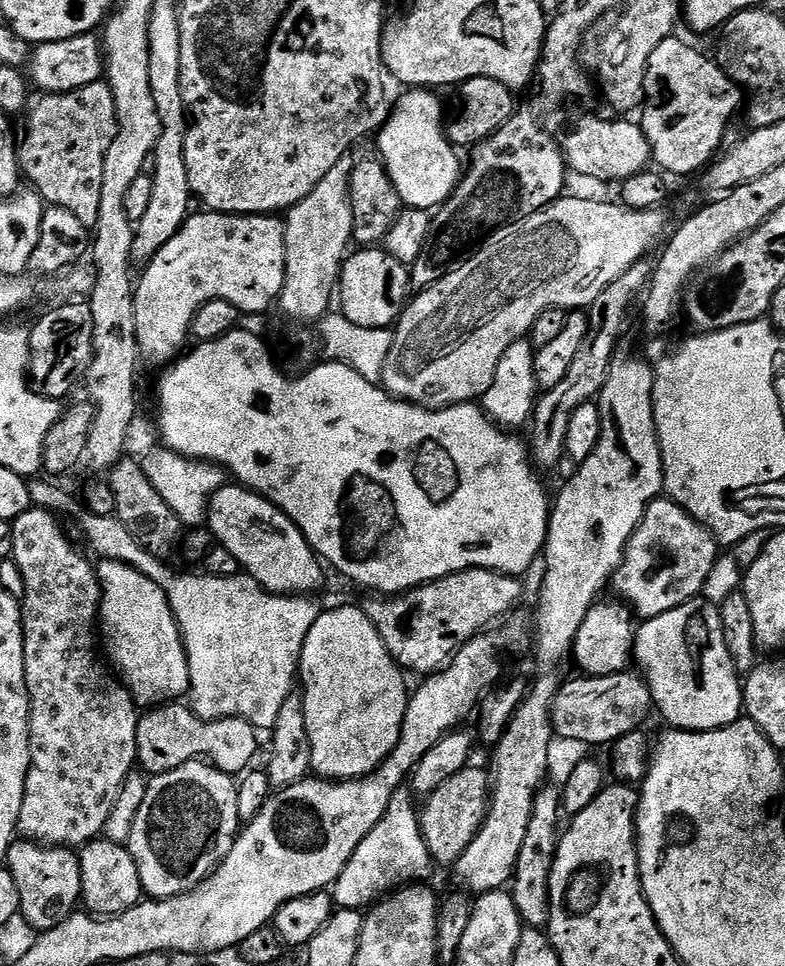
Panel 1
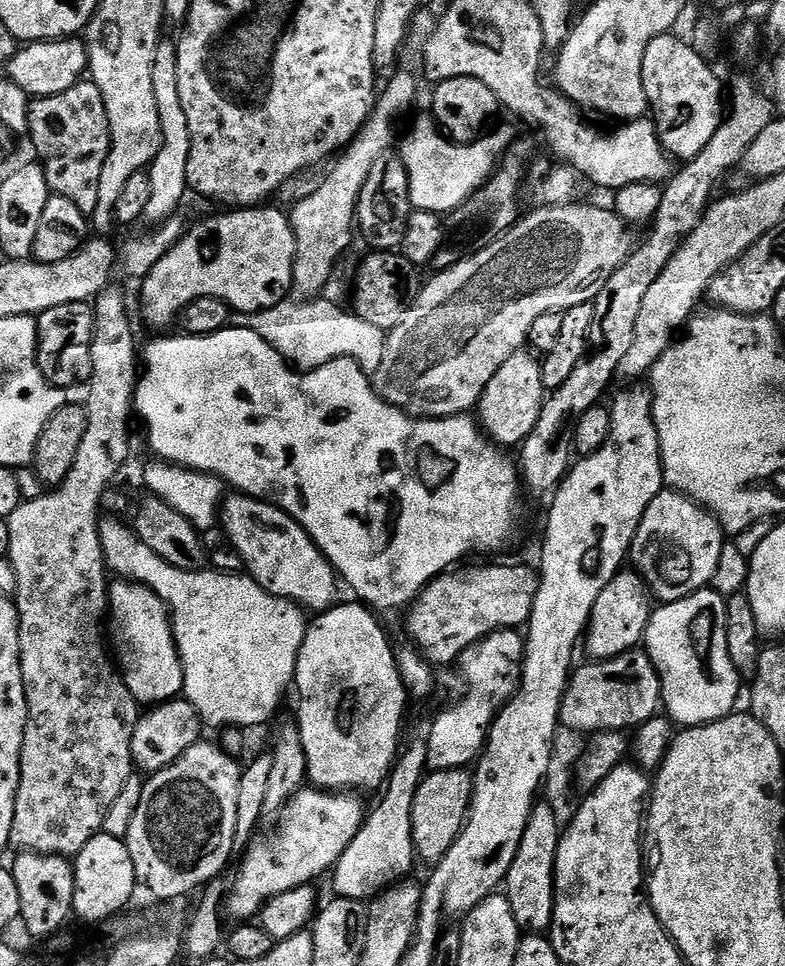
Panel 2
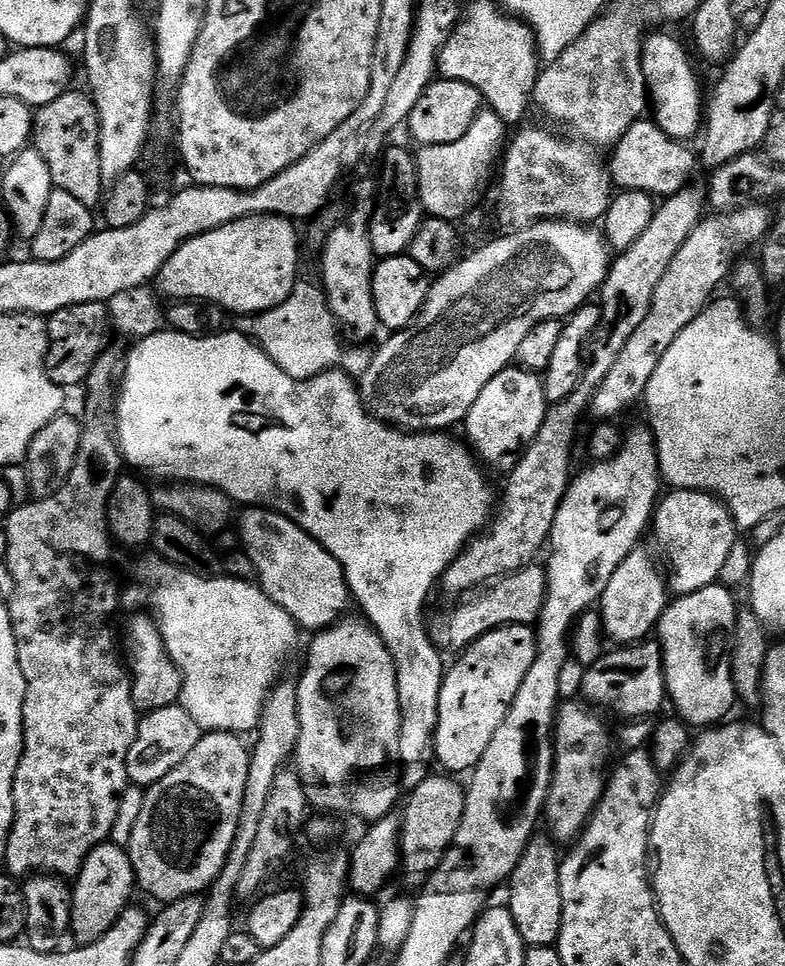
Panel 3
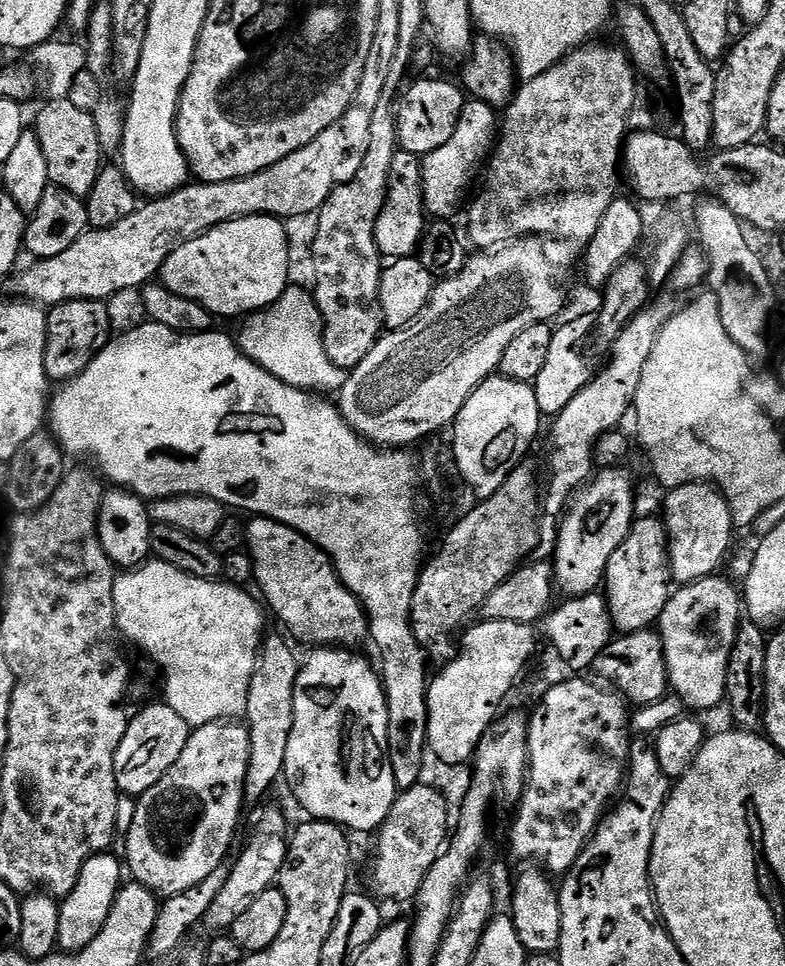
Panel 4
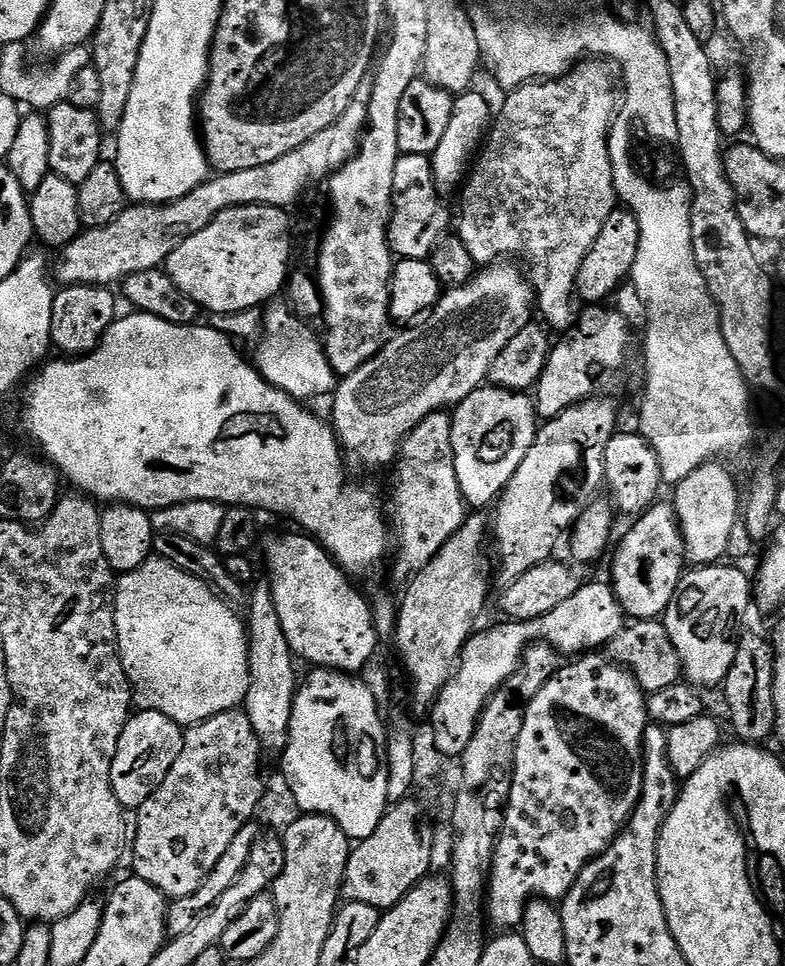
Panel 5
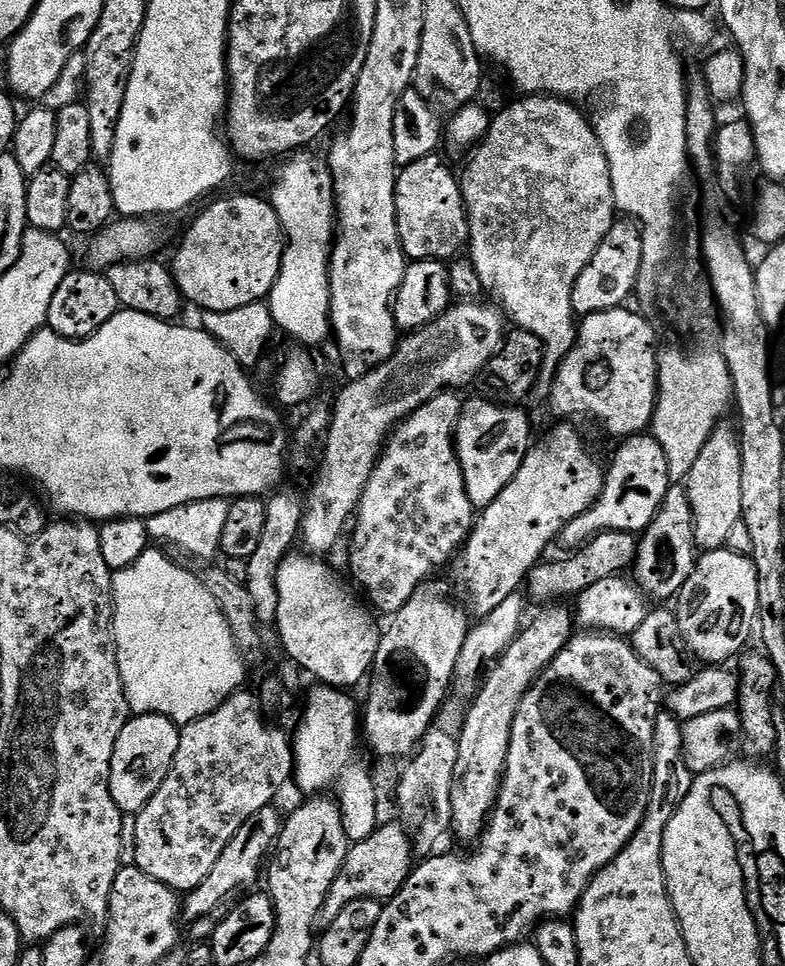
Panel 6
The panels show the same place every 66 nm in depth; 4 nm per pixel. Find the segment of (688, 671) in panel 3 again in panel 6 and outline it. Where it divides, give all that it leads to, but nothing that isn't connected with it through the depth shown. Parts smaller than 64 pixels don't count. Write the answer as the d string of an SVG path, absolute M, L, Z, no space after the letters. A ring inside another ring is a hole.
M725 546L716 548L712 552L704 552L697 559L696 569L682 586L680 595L675 597L674 611L678 630L682 630L682 638L688 644L688 651L697 661L705 660L708 666L720 666L728 659L739 657L745 651L748 639L753 639L754 629L758 624L758 574L752 564L751 555L742 552L733 552Z

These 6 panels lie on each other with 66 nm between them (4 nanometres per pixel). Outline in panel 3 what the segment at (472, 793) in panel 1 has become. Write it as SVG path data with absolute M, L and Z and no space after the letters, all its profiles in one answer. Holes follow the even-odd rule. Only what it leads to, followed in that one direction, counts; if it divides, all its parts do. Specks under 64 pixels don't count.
M430 774L424 781L407 793L404 816L400 820L400 839L398 841L399 863L404 868L404 880L413 890L419 889L434 869L444 860L444 853L454 842L458 826L464 813L465 789L455 784L448 774Z

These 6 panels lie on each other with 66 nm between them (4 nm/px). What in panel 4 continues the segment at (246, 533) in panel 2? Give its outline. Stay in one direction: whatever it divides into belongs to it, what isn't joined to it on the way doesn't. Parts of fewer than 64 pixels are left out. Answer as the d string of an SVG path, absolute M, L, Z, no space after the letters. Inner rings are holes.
M265 516L249 519L246 527L246 551L254 562L255 587L260 587L259 595L266 604L268 599L270 612L272 607L273 614L288 627L289 637L297 636L302 643L312 644L308 646L339 646L345 650L359 649L359 644L369 639L364 607L340 581L332 559L313 540Z

